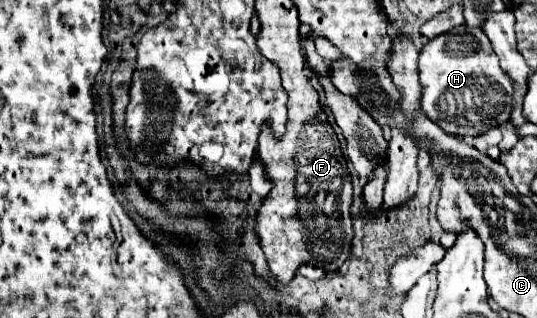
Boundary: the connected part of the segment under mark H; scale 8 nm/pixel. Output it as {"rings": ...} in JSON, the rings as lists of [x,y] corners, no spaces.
{"rings":[[[440,34],[432,38],[422,50],[420,50],[420,60],[418,60],[418,76],[422,84],[422,110],[426,116],[442,124],[446,122],[446,134],[452,136],[478,136],[484,134],[486,130],[500,126],[508,122],[510,110],[512,110],[512,80],[500,70],[498,56],[490,48],[480,50],[478,54],[474,52],[474,40],[468,34]]]}

